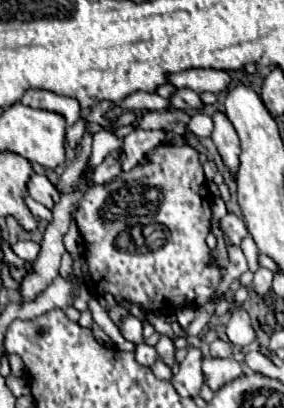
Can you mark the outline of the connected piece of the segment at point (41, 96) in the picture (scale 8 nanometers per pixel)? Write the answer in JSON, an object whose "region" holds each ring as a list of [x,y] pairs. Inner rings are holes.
{"region":[[[27,90],[21,98],[21,104],[63,114],[69,126],[73,126],[81,118],[81,108],[79,108],[77,100],[59,96],[55,92],[47,92],[47,90]]]}

